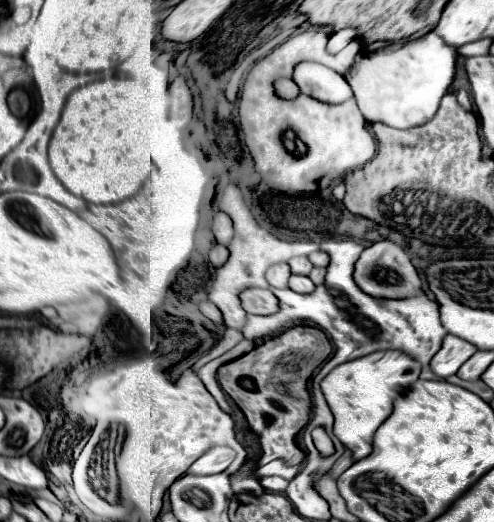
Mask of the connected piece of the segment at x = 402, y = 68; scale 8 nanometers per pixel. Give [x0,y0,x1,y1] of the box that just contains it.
[346,32,456,128]

